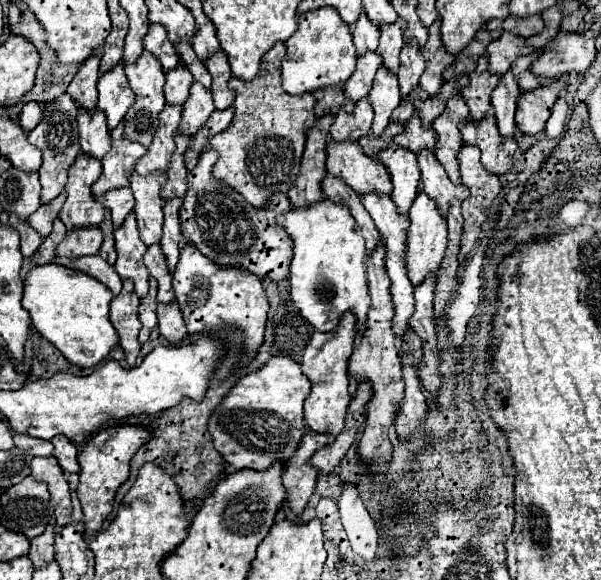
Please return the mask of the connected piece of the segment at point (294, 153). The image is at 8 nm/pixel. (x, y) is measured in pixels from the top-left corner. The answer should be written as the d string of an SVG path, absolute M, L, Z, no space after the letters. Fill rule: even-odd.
M278 41L264 57L258 75L252 81L240 81L230 77L230 89L236 93L234 119L230 127L216 133L210 139L210 147L218 151L218 161L212 167L216 179L236 189L244 199L262 207L272 193L288 193L294 185L300 159L306 143L306 129L316 123L312 93L288 95L280 81L280 63L284 59L286 45Z

